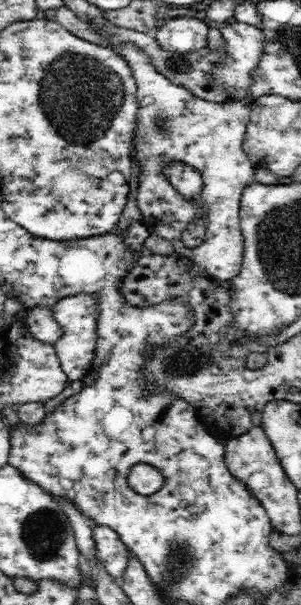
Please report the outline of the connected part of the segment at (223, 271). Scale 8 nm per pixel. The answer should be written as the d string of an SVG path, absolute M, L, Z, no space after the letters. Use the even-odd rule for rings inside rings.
M112 44L111 48L128 62L136 79L138 114L132 146L141 166L137 188L141 222L148 227L150 234L154 232L170 240L174 252L203 266L212 276L229 281L240 272L244 256L239 217L242 190L255 183L255 166L243 149L252 99L208 102L160 74L151 59L137 46ZM174 161L182 161L198 169L203 176L200 204L184 198L168 182L163 170ZM198 216L203 216L205 236L198 246L189 248L182 243L182 232Z

